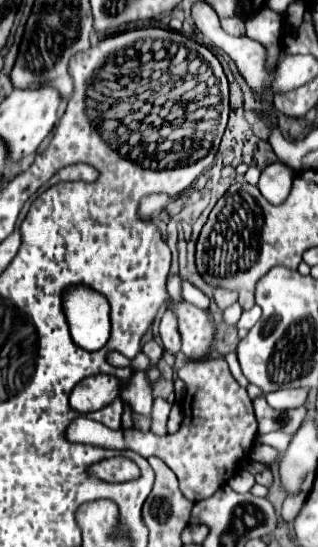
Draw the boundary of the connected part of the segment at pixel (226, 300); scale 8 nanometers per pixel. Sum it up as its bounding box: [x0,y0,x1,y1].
[214,288,238,310]

